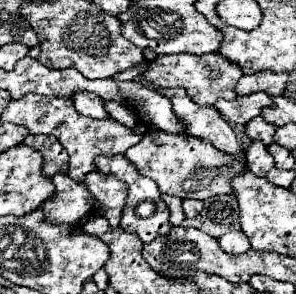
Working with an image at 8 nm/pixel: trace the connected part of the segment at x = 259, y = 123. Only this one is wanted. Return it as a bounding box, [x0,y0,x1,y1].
[245,116,277,146]

